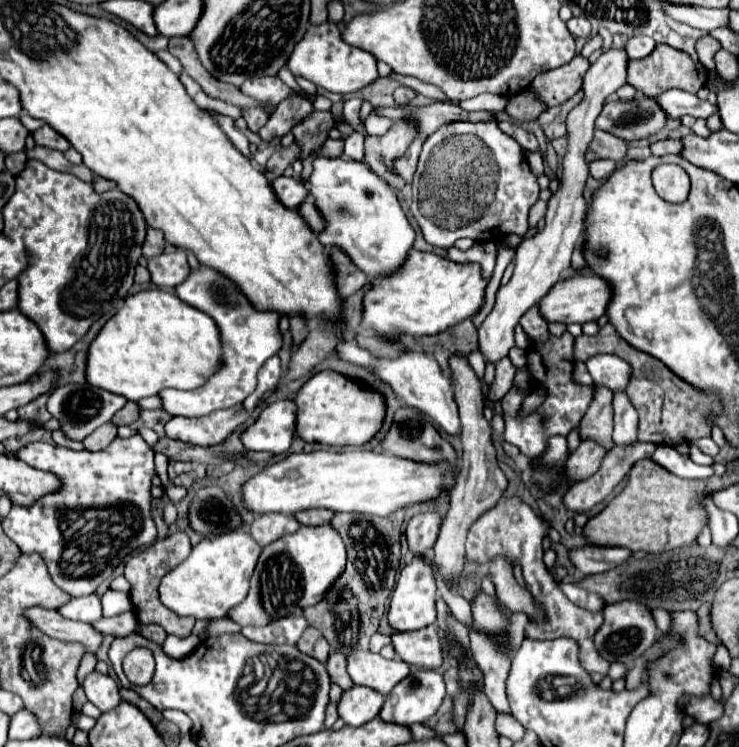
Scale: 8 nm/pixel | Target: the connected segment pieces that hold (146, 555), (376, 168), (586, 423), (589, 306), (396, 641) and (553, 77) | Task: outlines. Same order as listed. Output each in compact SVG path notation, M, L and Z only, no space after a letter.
M175 532L171 536L167 536L165 540L157 540L155 544L151 544L149 548L141 550L139 554L131 556L125 564L125 578L131 584L131 600L133 606L137 610L137 618L141 624L159 624L167 634L175 634L175 636L189 636L193 630L195 620L193 618L181 618L177 614L173 614L169 608L165 608L159 600L159 582L161 578L173 570L175 566L179 566L191 552L191 542L189 536L185 532Z
M395 122L393 132L387 132L385 136L367 136L365 138L365 162L367 166L383 178L391 188L403 190L405 180L397 176L393 164L397 158L405 154L413 138L417 136L417 130L413 130L411 122Z
M597 388L593 402L581 420L579 436L581 440L593 440L599 446L603 446L607 452L615 446L611 440L613 434L613 406L611 406L613 394L607 388Z
M589 274L589 276L573 276L573 278L565 278L559 280L543 298L541 298L541 312L547 318L547 322L563 322L563 324L585 324L585 322L593 322L599 320L605 312L607 312L607 304L613 296L611 284L597 276L597 274Z
M435 624L413 632L395 632L391 640L395 654L409 666L439 668L443 664L441 636Z
M575 56L573 62L555 68L551 72L539 74L533 80L531 88L547 106L559 106L581 90L583 74L587 72L587 68L589 68L589 60L583 56Z

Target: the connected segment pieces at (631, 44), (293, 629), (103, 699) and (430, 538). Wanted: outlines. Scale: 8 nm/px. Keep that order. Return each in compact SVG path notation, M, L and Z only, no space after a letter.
M633 36L625 42L625 52L629 54L629 58L645 58L653 52L653 48L655 40L647 36Z
M289 614L285 618L269 622L267 626L245 626L241 628L241 634L261 644L297 644L305 628L307 622L303 614Z
M95 670L83 680L83 690L85 690L87 700L95 704L101 712L113 710L121 702L117 682L111 676L103 676Z
M427 512L413 516L407 524L407 544L415 556L431 556L433 544L437 540L437 532L441 526L441 516L437 512Z

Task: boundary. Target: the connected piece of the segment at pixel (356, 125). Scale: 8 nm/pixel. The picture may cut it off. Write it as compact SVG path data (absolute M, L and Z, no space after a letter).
M359 98L346 100L343 105L343 115L347 118L347 121L350 123L354 131L361 133L363 136L367 136L367 132L359 118L361 106L362 100Z

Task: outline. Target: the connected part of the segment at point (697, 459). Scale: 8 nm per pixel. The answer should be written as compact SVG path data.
M691 442L691 443L689 443L689 447L690 447L689 457L691 458L691 460L693 460L693 462L700 464L700 465L712 465L713 464L713 462L714 462L713 458L703 454L699 450L699 448L697 448L697 446L695 446L695 444L693 444Z

